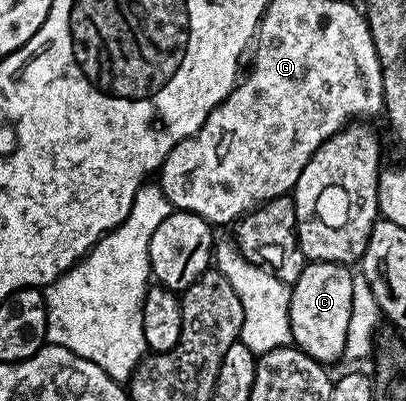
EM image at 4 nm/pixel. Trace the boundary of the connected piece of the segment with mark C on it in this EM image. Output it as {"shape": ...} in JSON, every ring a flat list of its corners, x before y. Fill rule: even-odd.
{"shape":[[307,262,301,276,291,286,291,337,296,347,319,363,330,364,344,357,346,328,349,326,350,308,354,300,352,275,346,265,337,262]]}

